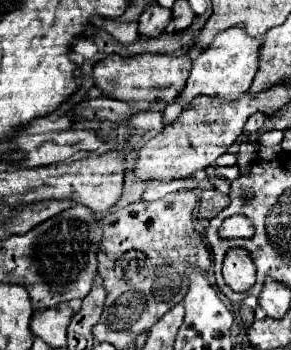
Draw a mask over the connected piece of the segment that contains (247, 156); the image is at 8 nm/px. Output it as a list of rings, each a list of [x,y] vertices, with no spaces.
[[[243,142],[241,148],[239,148],[239,154],[237,154],[237,164],[239,164],[241,174],[247,172],[247,168],[251,166],[251,162],[255,162],[255,150],[253,150],[253,144]]]

